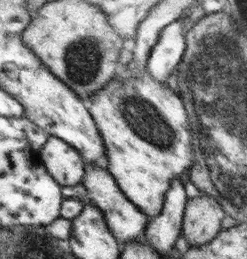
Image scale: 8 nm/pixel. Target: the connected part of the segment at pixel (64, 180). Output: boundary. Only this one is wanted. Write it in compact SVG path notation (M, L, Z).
M51 136L44 145L42 157L48 172L62 186L75 186L84 181L87 163L81 152L69 142Z

